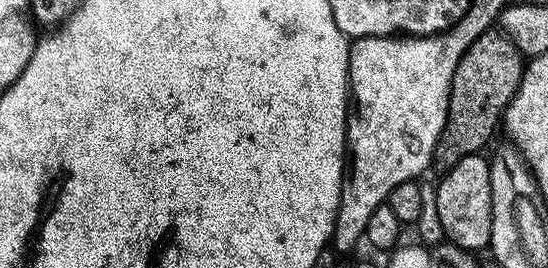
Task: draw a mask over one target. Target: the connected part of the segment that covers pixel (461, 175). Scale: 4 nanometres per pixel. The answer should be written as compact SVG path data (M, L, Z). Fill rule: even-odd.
M475 155L460 159L441 178L438 194L434 197L434 209L442 224L445 236L462 249L471 251L485 250L492 235L492 179L490 163L485 156Z

